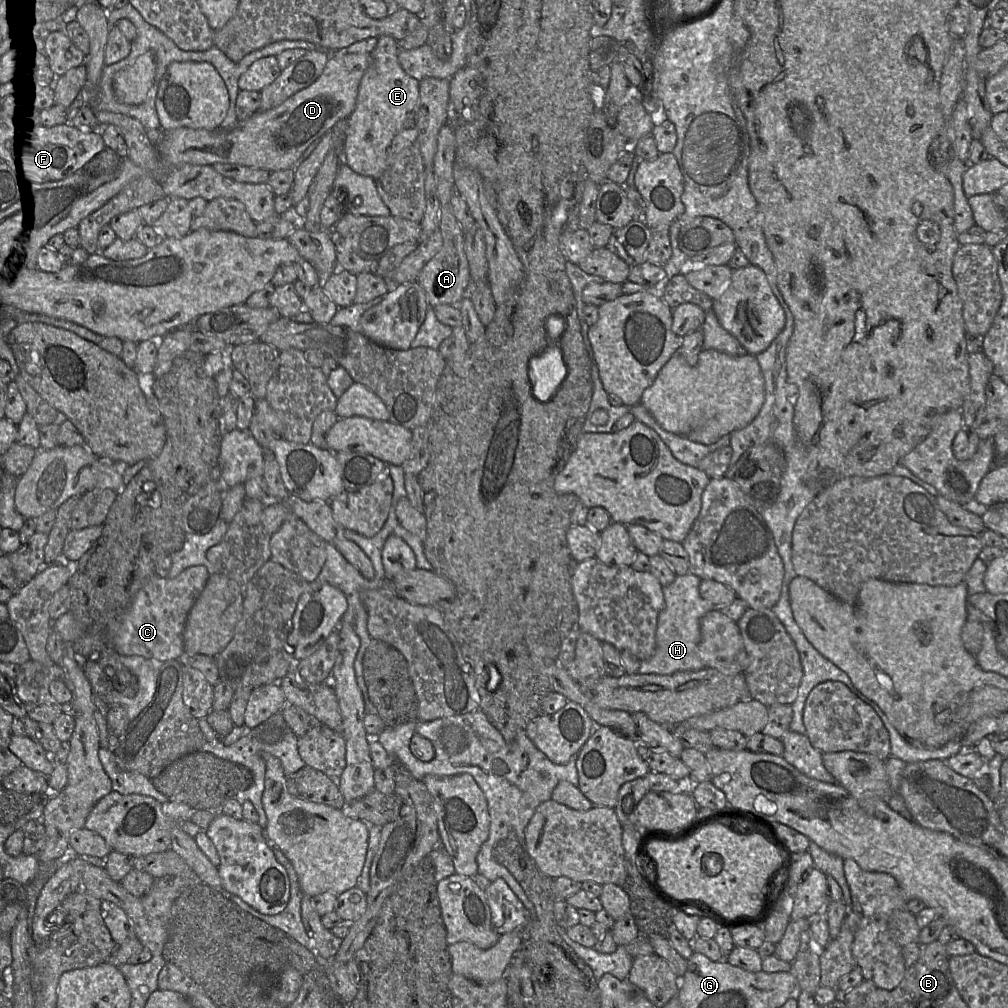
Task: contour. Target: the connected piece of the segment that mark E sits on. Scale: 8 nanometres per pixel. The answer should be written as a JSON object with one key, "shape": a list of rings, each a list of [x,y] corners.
{"shape":[[[382,35],[370,53],[370,63],[358,88],[356,106],[348,119],[342,163],[360,175],[379,178],[392,161],[417,138],[419,81],[402,69],[398,43]]]}

